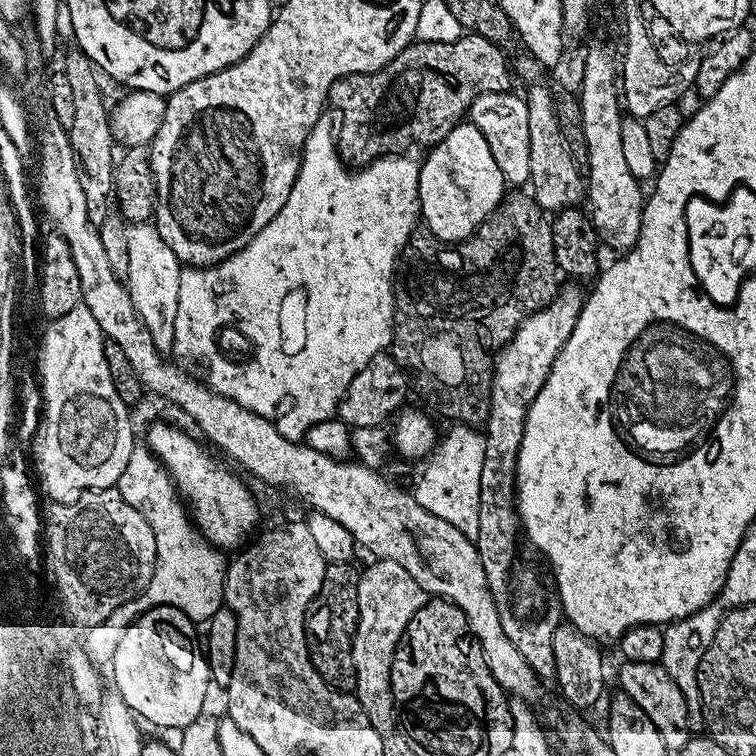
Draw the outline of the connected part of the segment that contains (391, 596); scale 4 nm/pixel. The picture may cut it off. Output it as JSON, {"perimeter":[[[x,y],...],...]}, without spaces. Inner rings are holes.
{"perimeter":[[[379,558],[371,562],[373,564],[368,569],[360,572],[358,582],[358,622],[352,639],[352,657],[356,671],[354,695],[362,710],[366,710],[366,718],[370,718],[370,726],[375,732],[383,734],[393,731],[398,724],[396,702],[392,698],[392,659],[410,618],[414,618],[416,611],[424,605],[426,593],[402,566],[398,566],[397,562]]]}

